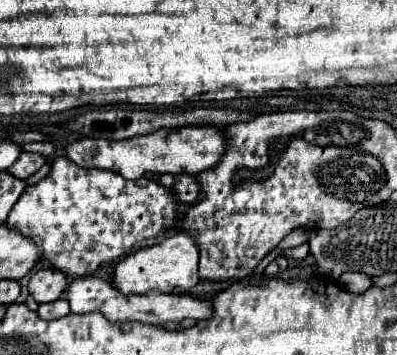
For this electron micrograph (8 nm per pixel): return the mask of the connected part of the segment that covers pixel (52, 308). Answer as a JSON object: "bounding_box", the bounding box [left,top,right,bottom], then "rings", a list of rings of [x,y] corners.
{"bounding_box":[37,295,69,319],"rings":[[[61,295],[59,299],[51,301],[51,303],[43,303],[39,305],[39,311],[37,311],[43,319],[59,319],[59,317],[65,317],[69,313],[69,303],[65,299],[65,295]]]}

